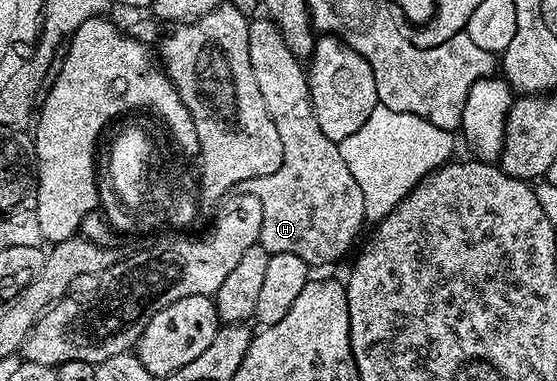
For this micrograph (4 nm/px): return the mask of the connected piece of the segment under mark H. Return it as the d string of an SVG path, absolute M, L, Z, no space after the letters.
M267 16L253 17L248 24L248 44L254 80L262 92L262 100L266 100L266 112L270 112L270 120L274 120L274 128L278 128L278 136L282 140L282 168L278 168L278 172L270 172L270 176L251 178L246 184L247 193L258 196L258 204L262 204L259 245L267 254L290 252L312 268L328 266L351 248L352 241L360 234L360 225L365 225L362 188L358 188L354 176L350 176L350 168L346 168L346 160L342 160L339 145L332 142L322 128L318 128L305 67L280 35L276 23Z

